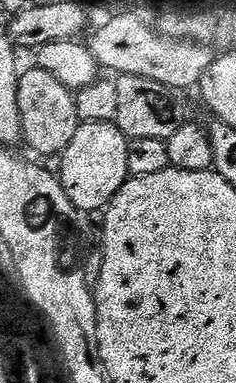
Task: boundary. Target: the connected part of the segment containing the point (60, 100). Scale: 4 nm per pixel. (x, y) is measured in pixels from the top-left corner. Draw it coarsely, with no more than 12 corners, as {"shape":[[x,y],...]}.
{"shape":[[48,70],[19,80],[22,137],[39,157],[76,138],[76,95]]}

